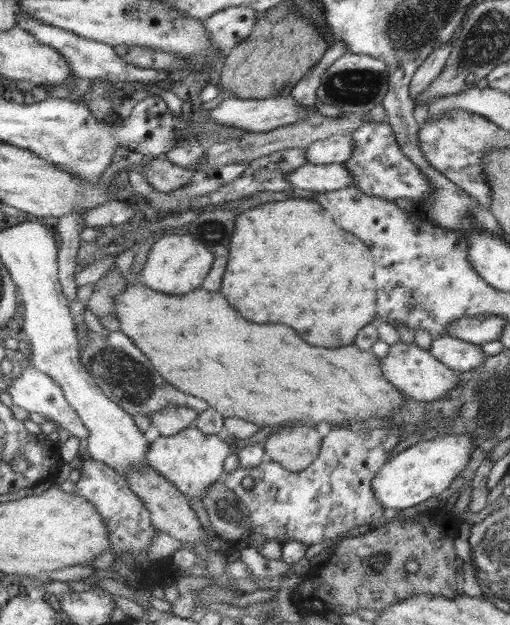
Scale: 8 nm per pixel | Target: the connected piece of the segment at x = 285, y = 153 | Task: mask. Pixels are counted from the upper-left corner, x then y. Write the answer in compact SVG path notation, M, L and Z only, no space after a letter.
M293 148L278 150L269 156L258 158L250 163L247 170L239 178L231 181L231 184L221 186L220 190L208 194L205 199L201 199L198 202L198 205L203 208L209 208L211 206L232 206L240 198L251 196L251 194L258 194L261 191L271 190L273 192L279 192L280 190L289 190L289 188L293 189L295 186L290 183L288 174L292 170L309 163L306 156L306 148Z

